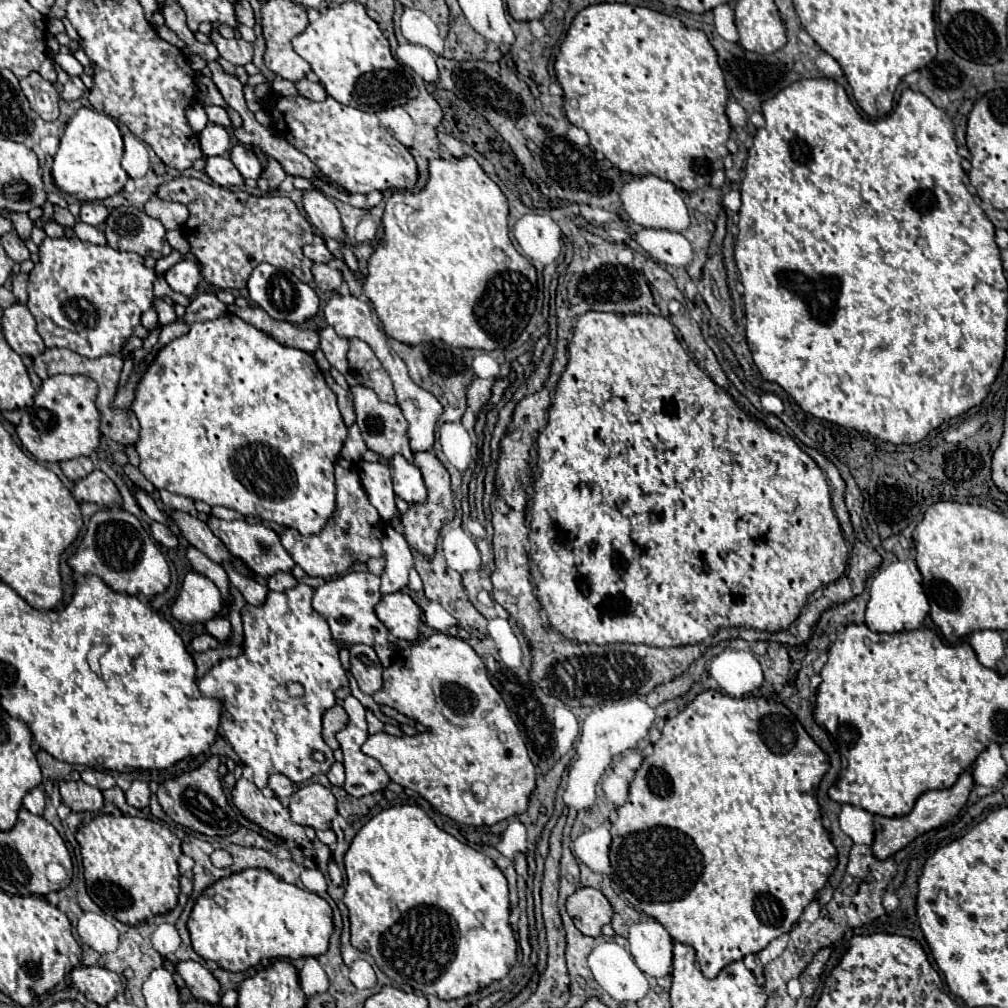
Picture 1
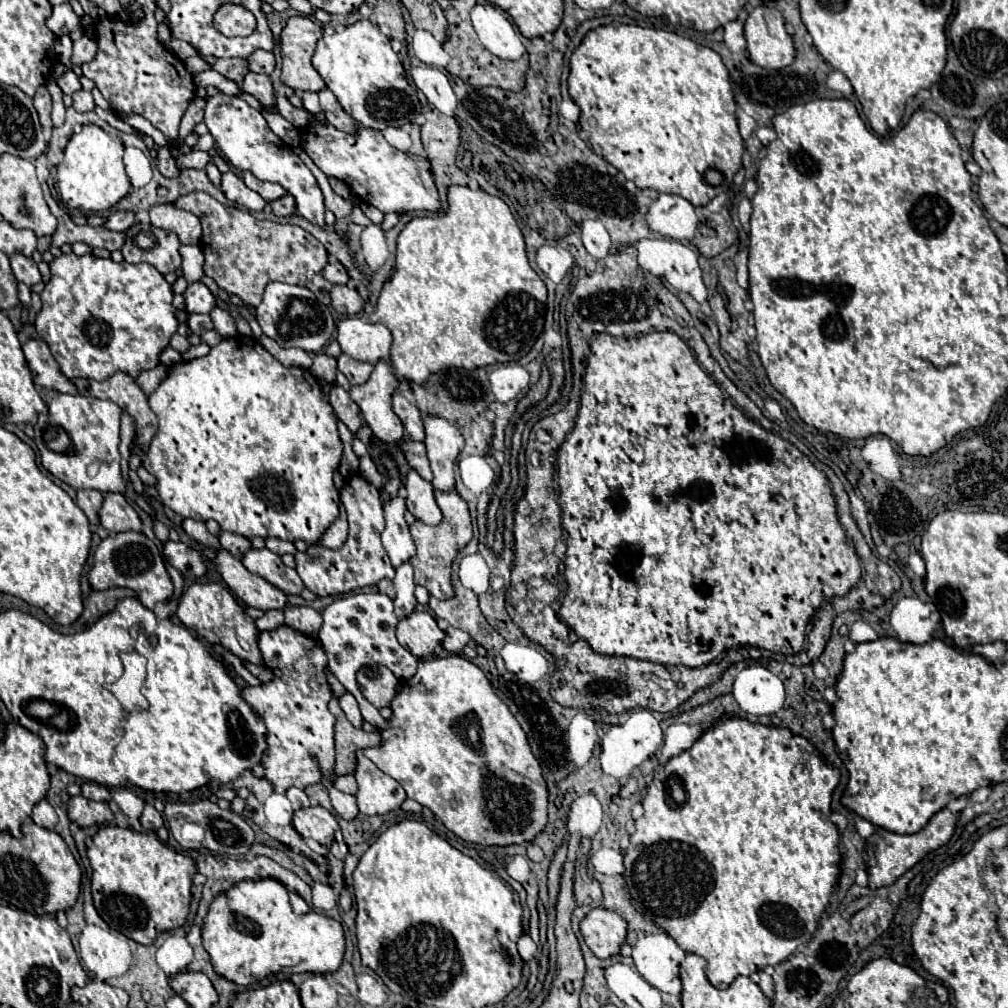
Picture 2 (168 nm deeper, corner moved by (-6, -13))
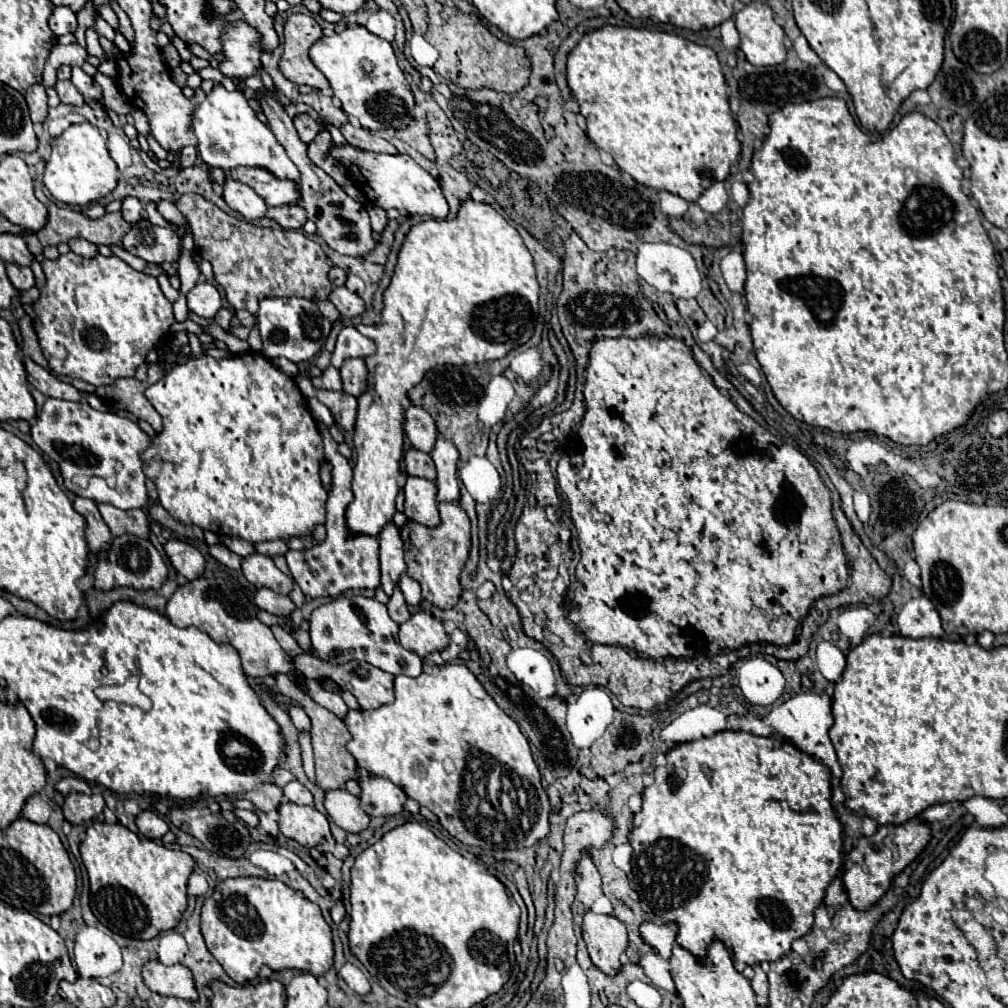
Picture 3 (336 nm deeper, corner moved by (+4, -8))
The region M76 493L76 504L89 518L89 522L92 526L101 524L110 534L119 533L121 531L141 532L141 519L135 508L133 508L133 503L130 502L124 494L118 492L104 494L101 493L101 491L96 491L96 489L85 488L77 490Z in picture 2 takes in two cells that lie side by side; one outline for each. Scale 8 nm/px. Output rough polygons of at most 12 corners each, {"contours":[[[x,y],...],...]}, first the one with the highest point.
{"contours":[[[96,489],[76,491],[76,504],[98,524],[104,493]],[[105,493],[98,524],[110,534],[141,532],[141,519],[122,493]]]}

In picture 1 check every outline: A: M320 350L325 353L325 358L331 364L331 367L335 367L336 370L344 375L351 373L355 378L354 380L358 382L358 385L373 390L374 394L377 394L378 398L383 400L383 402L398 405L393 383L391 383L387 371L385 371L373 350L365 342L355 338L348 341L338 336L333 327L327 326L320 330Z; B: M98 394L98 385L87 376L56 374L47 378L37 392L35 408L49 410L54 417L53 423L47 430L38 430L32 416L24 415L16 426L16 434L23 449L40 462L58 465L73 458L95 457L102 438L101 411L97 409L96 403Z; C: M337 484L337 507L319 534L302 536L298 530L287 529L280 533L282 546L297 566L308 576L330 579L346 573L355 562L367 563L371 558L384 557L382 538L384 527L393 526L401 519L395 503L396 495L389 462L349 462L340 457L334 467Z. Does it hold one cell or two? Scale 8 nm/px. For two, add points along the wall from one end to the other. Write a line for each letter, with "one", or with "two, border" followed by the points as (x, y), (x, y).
A: two, border (350, 341), (346, 356), (350, 372)
B: one
C: two, border (359, 464), (358, 468), (362, 487), (368, 500), (385, 525)

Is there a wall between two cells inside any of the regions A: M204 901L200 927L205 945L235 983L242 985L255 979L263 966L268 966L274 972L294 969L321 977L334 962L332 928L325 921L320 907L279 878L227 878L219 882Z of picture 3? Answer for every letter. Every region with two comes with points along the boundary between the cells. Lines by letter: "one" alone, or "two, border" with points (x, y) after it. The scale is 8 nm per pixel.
A: one

